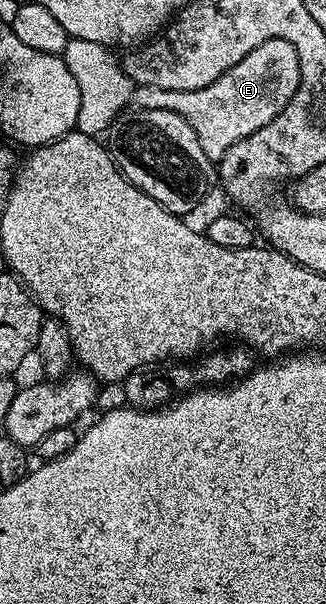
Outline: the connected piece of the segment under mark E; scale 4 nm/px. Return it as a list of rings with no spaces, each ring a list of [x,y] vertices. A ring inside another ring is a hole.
[[[267,39],[267,43],[259,43],[255,51],[239,59],[239,63],[219,75],[215,83],[207,83],[207,87],[195,91],[167,91],[167,87],[139,85],[133,90],[132,104],[139,109],[175,111],[175,115],[183,115],[199,135],[199,147],[203,147],[207,159],[219,163],[239,139],[253,135],[285,110],[299,87],[300,78],[295,47],[287,43],[287,39]]]

